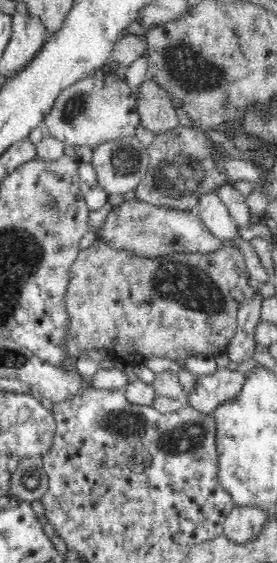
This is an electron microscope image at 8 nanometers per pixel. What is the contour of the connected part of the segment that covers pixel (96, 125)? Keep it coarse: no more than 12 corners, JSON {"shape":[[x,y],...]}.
{"shape":[[83,77],[41,123],[64,145],[132,140],[140,119],[125,80]]}

